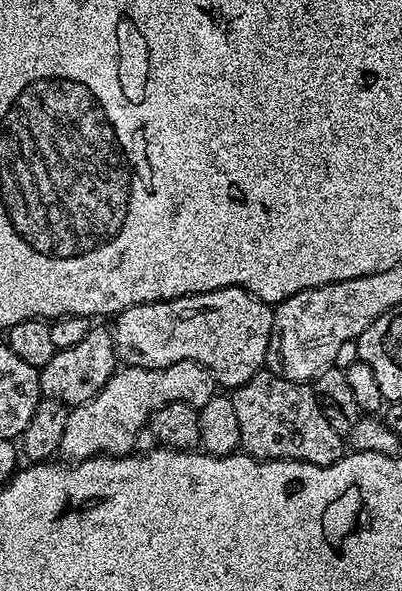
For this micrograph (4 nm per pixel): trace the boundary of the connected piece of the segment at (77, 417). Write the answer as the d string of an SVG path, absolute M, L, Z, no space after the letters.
M195 361L172 363L163 369L119 368L92 399L70 409L58 453L70 463L99 455L129 454L134 449L137 432L160 407L183 401L200 411L215 395L213 373Z

